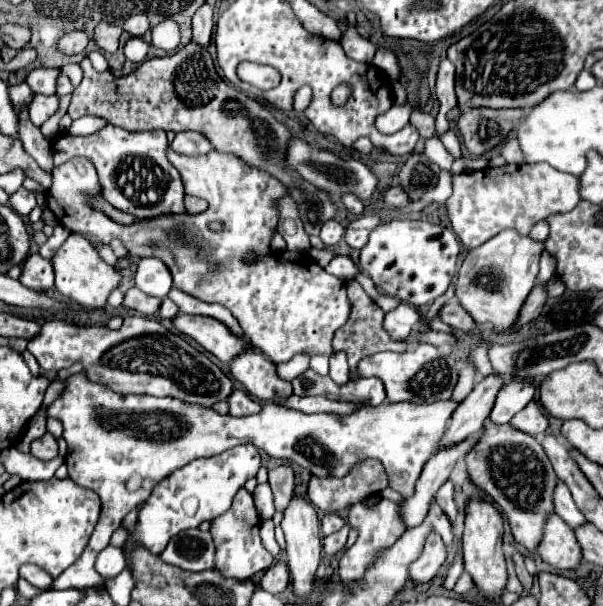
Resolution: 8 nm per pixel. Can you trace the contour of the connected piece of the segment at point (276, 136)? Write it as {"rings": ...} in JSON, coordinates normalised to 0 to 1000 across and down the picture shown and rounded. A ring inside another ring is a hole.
{"rings":[[[313,71],[297,87],[247,97],[211,127],[191,127],[181,117],[161,120],[148,97],[134,101],[134,114],[138,134],[124,144],[114,173],[118,196],[154,190],[211,216],[330,216],[347,229],[357,249],[390,256],[413,276],[443,282],[449,292],[463,295],[476,309],[476,322],[483,322],[483,328],[496,338],[496,358],[512,388],[529,388],[532,371],[556,361],[556,328],[549,328],[549,322],[536,322],[529,309],[516,309],[516,302],[496,295],[496,289],[476,276],[476,246],[486,229],[479,213],[420,160],[376,140],[360,124],[347,84],[327,71]],[[340,157],[357,160],[340,173]]]}

